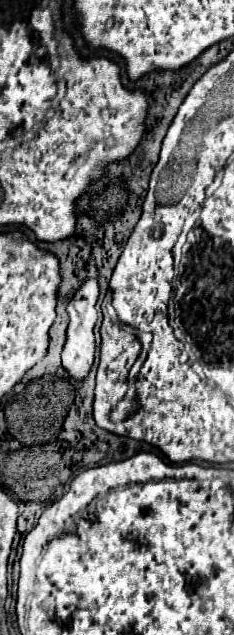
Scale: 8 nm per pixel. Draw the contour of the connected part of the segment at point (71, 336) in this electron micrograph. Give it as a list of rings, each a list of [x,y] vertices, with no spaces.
[[[88,280],[68,302],[70,324],[66,330],[62,366],[76,382],[84,382],[94,364],[96,338],[92,330],[98,318],[94,308],[96,300],[98,300],[98,280]]]

